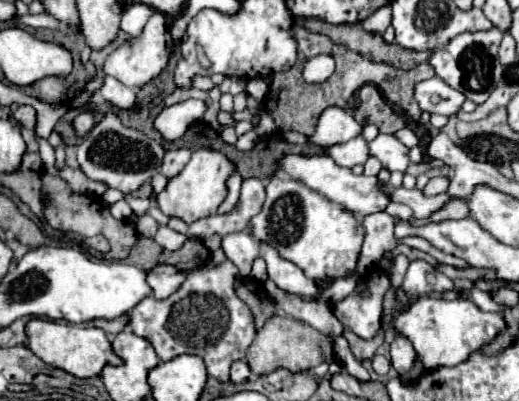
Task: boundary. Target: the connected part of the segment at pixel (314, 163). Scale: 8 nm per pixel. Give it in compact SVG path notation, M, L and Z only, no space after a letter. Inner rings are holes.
M286 155L282 161L278 161L278 169L288 173L296 181L304 181L310 189L322 193L330 201L342 205L344 209L348 209L348 211L352 211L356 215L380 213L380 211L386 211L386 207L390 205L390 197L386 193L386 183L382 183L378 177L354 175L352 169L336 165L330 155L318 155L318 157Z

